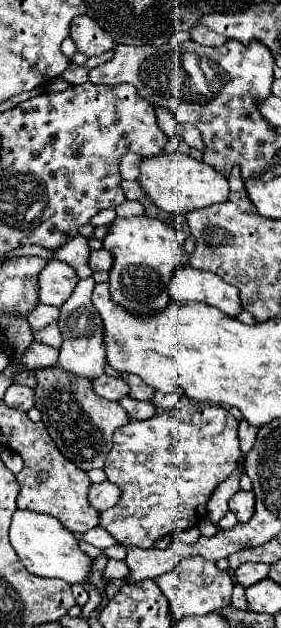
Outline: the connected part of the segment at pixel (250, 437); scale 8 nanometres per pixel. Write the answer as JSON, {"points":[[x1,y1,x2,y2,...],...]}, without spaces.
{"points":[[240,421,240,451,242,451,242,459,238,461,238,465,242,463,240,473,244,473,244,459,246,459,246,453,250,451,250,447,252,447,254,441,256,441,256,433,258,433,256,427]]}

